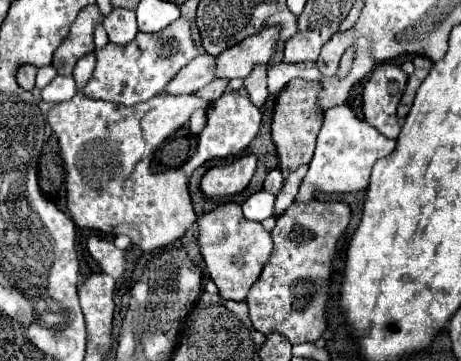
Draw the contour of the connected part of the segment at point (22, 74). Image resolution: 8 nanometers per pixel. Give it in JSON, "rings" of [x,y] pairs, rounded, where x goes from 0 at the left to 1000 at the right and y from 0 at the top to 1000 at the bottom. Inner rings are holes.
{"rings":[[[48,180],[48,186],[39,191],[35,219],[39,219],[39,235],[43,235],[48,247],[69,252],[69,247],[74,247],[74,224],[78,224],[78,186],[69,186],[69,180]]]}

